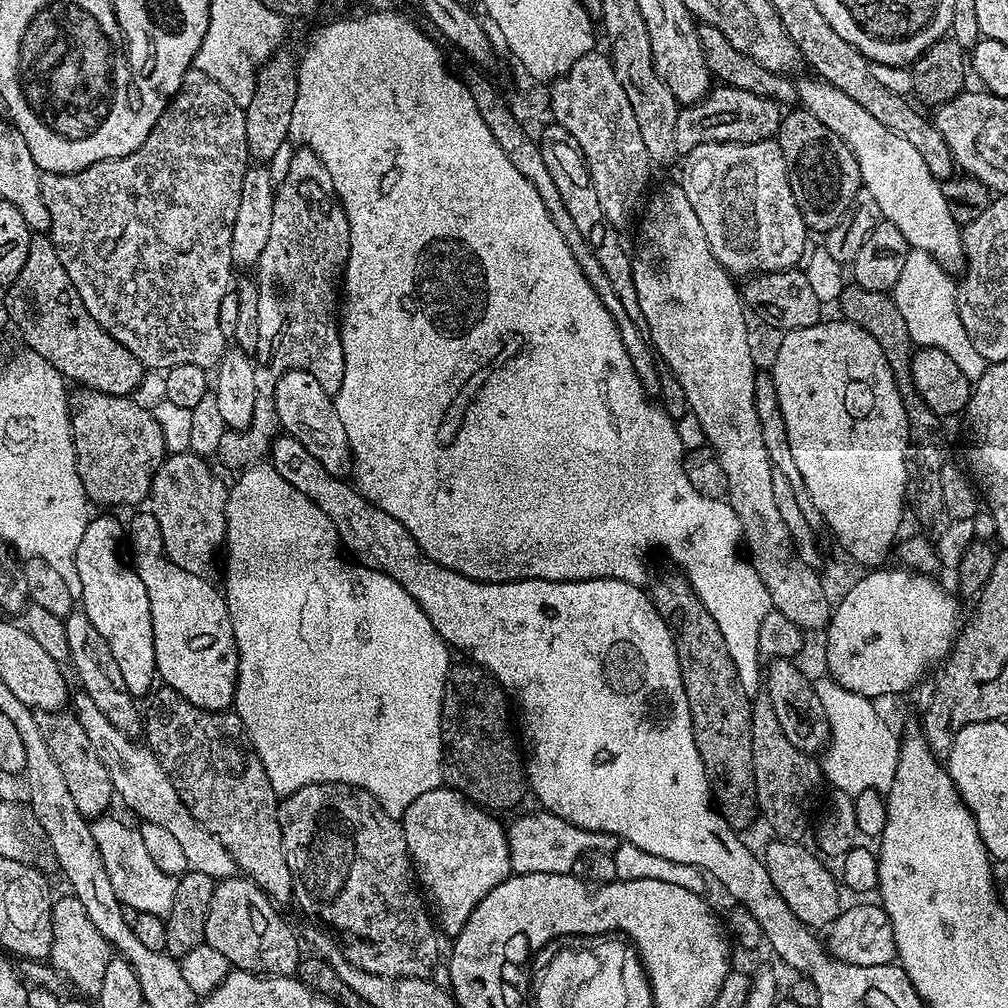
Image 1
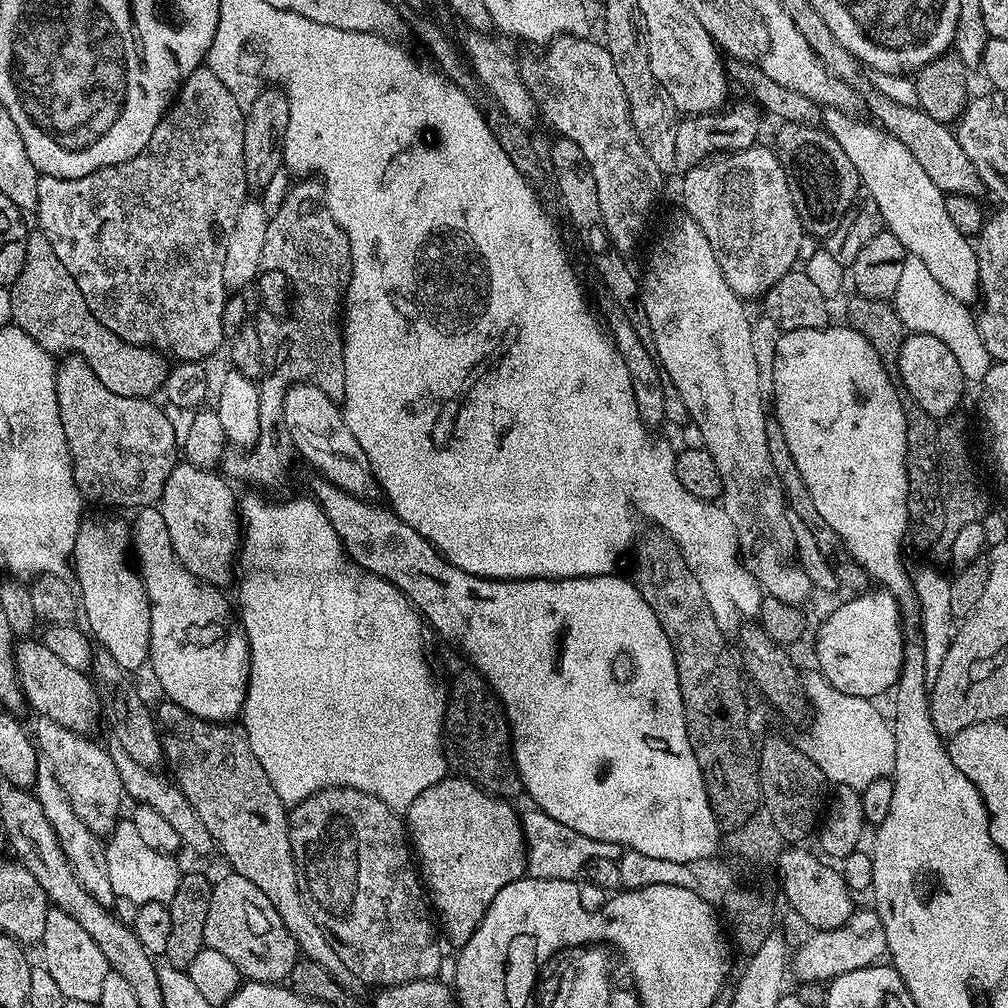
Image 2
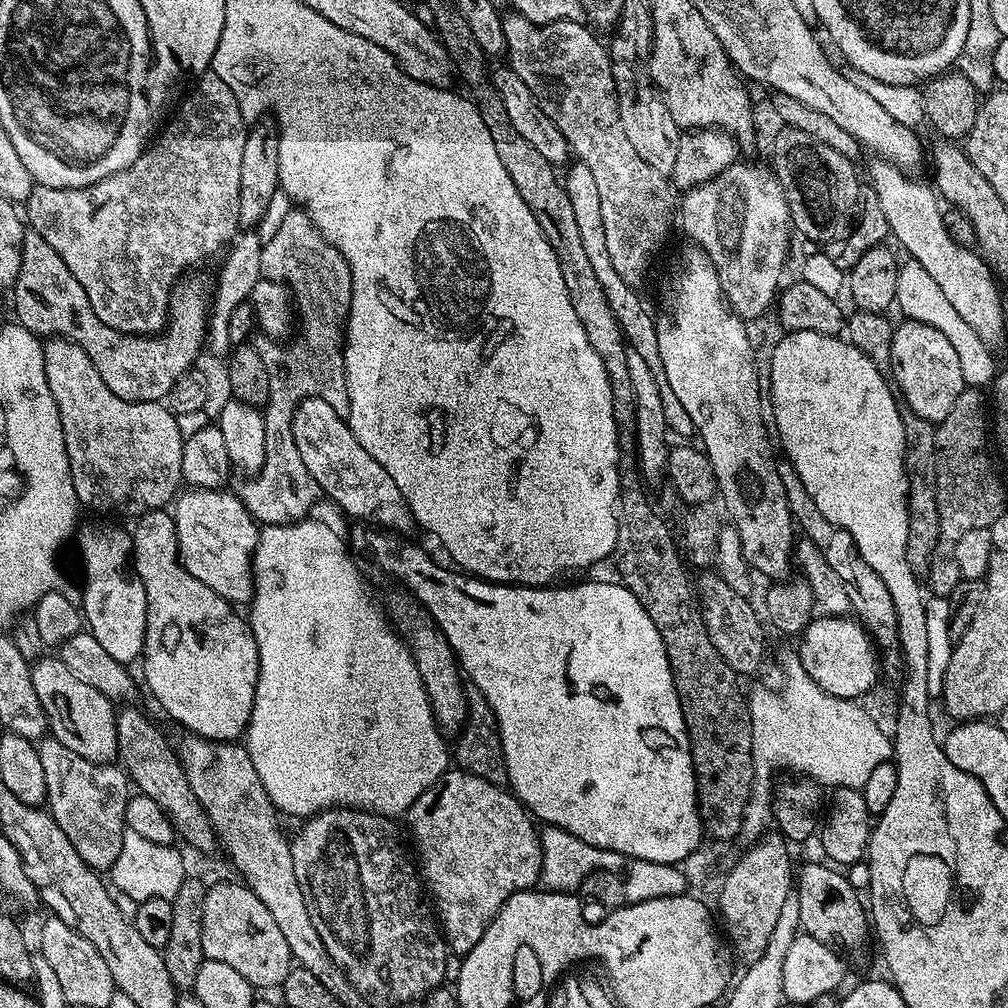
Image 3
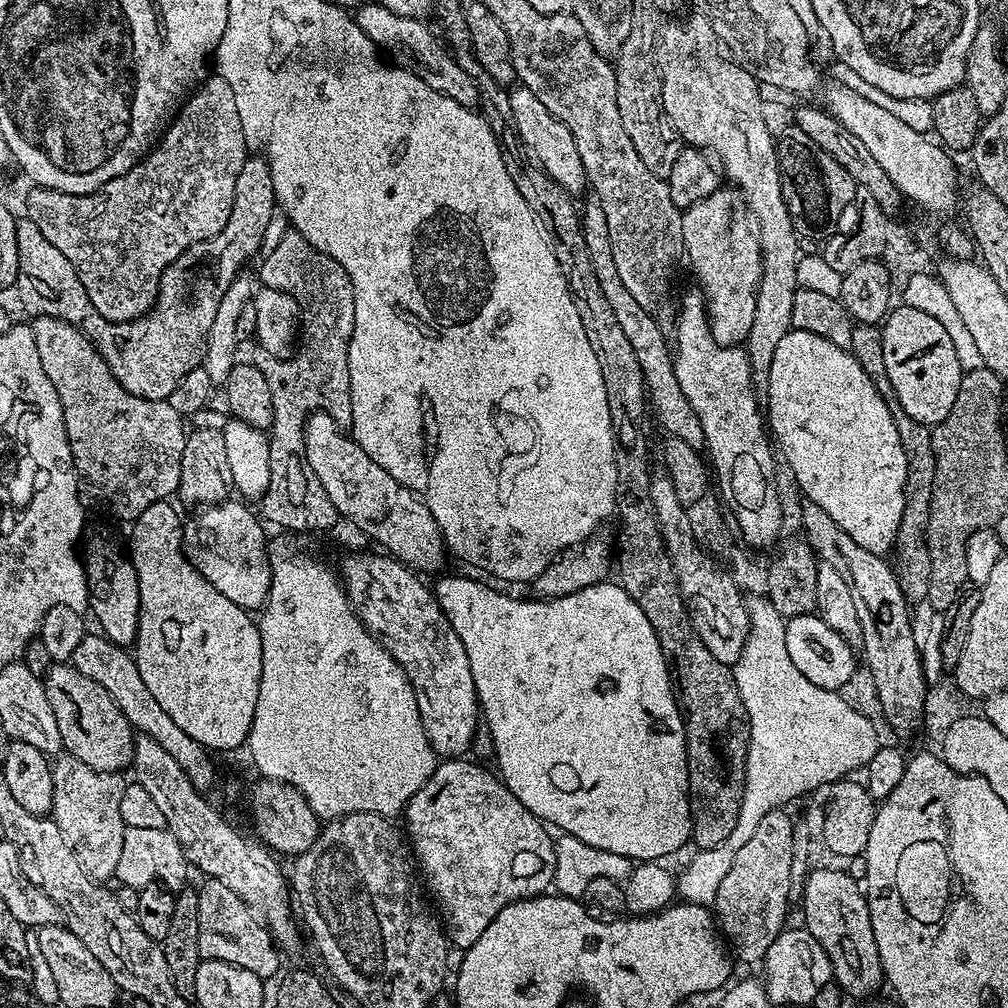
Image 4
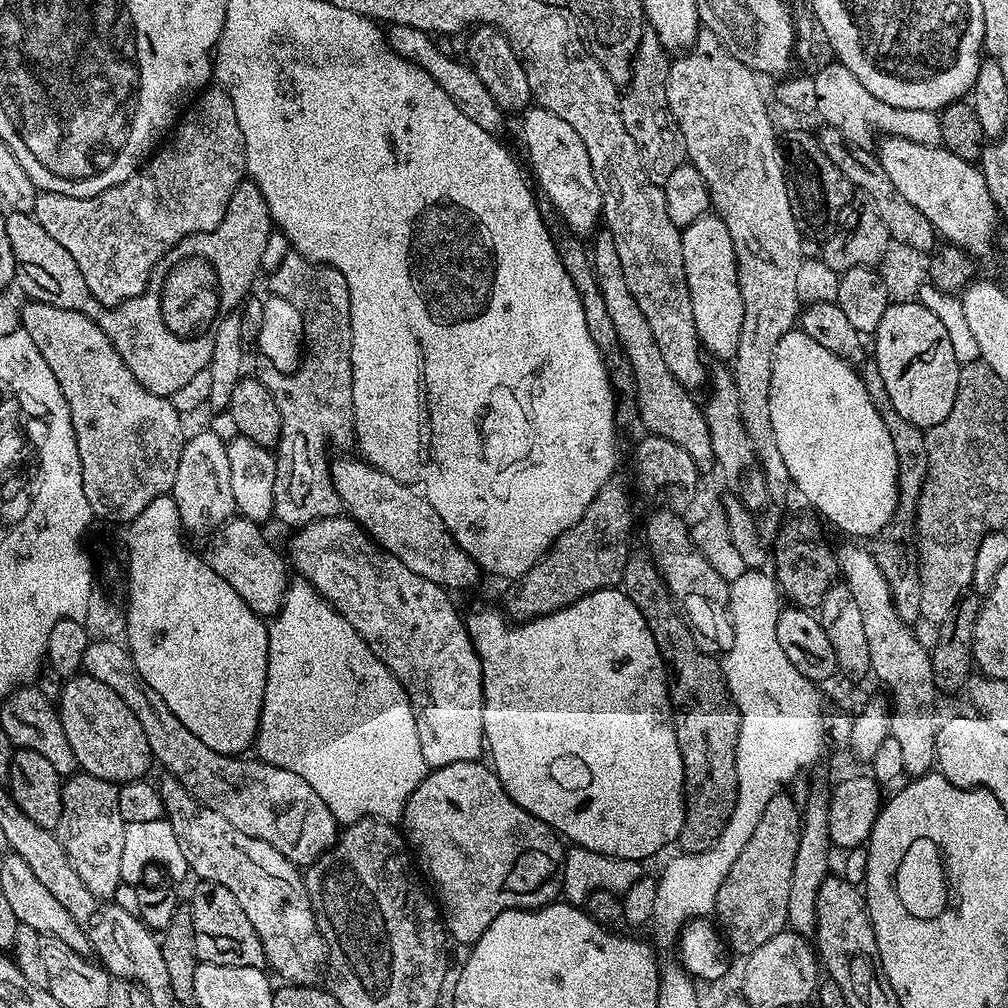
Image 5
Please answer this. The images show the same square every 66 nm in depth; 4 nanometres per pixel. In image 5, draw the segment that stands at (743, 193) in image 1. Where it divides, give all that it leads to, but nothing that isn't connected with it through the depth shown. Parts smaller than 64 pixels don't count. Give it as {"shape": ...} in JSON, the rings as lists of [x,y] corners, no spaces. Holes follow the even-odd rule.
{"shape":[[[706,214],[681,231],[680,241],[700,347],[709,357],[717,356],[720,362],[731,361],[738,350],[738,338],[742,335],[744,307],[740,279],[736,273],[736,251],[726,230],[726,222],[715,214]]]}

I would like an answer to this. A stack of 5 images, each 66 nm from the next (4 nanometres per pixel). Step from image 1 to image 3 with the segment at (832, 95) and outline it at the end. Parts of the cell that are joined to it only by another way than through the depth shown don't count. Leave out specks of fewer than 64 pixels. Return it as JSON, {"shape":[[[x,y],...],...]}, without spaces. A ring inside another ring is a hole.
{"shape":[[[873,159],[868,168],[870,187],[878,194],[878,202],[882,202],[882,214],[886,214],[889,233],[908,251],[907,255],[918,262],[918,266],[926,266],[930,278],[934,278],[937,286],[942,286],[942,294],[958,310],[961,318],[966,318],[974,329],[974,334],[982,338],[989,346],[1004,336],[1004,304],[996,290],[994,273],[987,260],[979,251],[960,246],[950,238],[950,230],[946,230],[944,212],[940,208],[941,201],[931,187],[911,180],[905,169],[896,167],[891,160]]]}

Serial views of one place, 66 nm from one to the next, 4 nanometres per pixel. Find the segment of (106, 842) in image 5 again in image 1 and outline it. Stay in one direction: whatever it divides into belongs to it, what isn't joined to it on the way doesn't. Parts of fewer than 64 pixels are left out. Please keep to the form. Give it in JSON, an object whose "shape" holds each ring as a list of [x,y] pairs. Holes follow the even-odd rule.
{"shape":[[[67,711],[36,712],[38,730],[42,730],[42,738],[46,738],[46,746],[50,746],[50,754],[54,754],[54,762],[58,762],[58,770],[62,770],[74,803],[82,815],[89,818],[99,818],[109,811],[114,803],[114,793],[110,777],[102,761],[94,754],[90,741],[86,738],[86,731],[79,725],[76,717]],[[67,713],[67,714],[66,714]]]}

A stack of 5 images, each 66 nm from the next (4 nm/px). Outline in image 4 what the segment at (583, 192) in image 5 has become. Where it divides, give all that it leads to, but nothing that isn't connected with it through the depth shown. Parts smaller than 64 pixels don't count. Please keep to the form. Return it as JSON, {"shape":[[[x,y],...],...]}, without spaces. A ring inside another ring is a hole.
{"shape":[[[513,87],[508,97],[514,110],[514,123],[518,130],[522,130],[522,139],[526,141],[526,146],[530,146],[534,158],[538,158],[546,174],[550,174],[550,178],[554,178],[554,182],[558,182],[558,186],[562,186],[568,193],[578,194],[586,188],[584,167],[578,154],[578,145],[574,143],[574,134],[570,134],[564,123],[554,118],[554,114],[550,114],[550,110],[546,110],[546,106],[542,106],[542,102],[538,102],[538,98],[534,98],[528,88]]]}

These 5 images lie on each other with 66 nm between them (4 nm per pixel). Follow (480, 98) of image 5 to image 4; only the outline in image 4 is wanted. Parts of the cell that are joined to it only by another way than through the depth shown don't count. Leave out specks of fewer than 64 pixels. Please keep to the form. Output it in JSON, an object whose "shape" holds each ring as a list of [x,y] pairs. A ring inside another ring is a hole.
{"shape":[[[374,2],[361,3],[354,12],[354,24],[363,35],[376,43],[376,47],[391,63],[400,65],[408,72],[413,72],[418,78],[422,78],[423,84],[446,94],[447,98],[454,98],[457,105],[475,109],[480,102],[480,91],[458,66],[458,62],[452,57],[452,53],[445,41],[439,35],[436,36],[427,28],[424,20],[404,18],[402,14],[394,14],[394,10],[386,10],[386,6],[378,6]]]}

